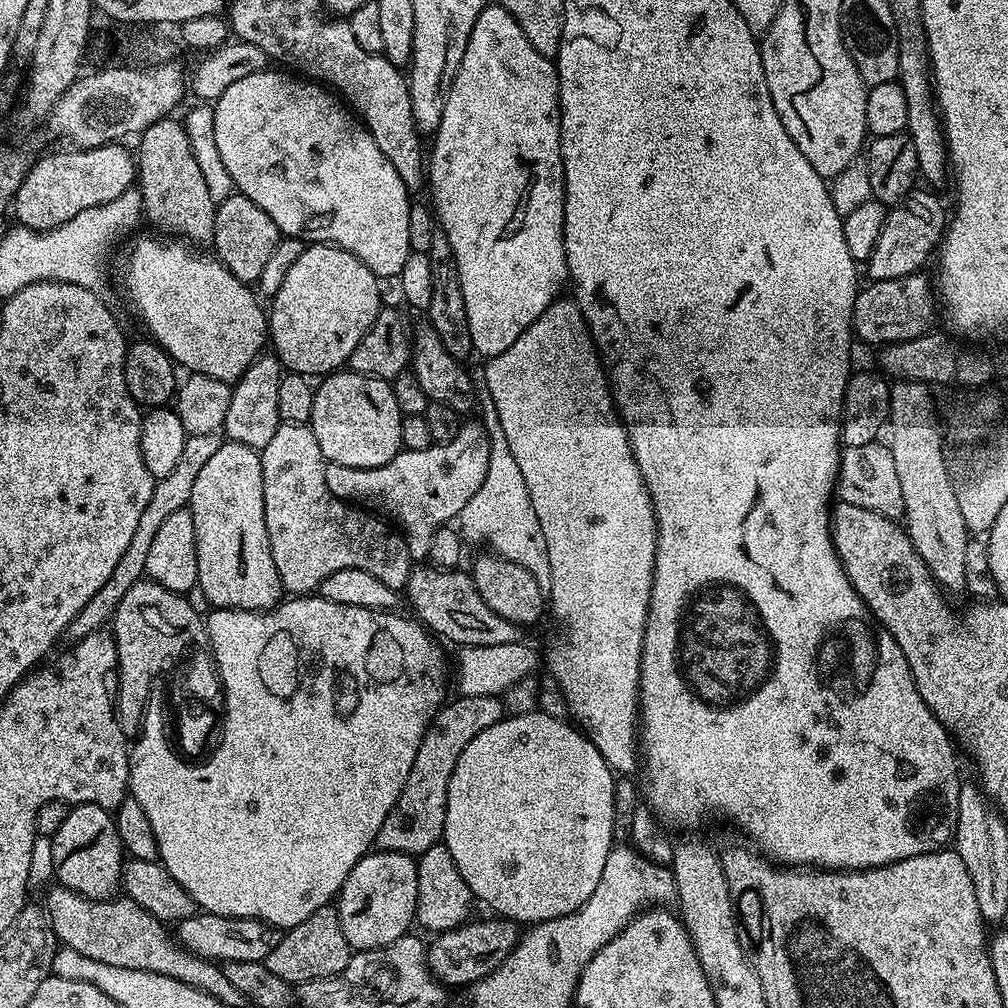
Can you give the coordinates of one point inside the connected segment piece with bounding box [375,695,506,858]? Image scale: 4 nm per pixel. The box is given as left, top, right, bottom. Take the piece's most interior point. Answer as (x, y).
(416, 822)

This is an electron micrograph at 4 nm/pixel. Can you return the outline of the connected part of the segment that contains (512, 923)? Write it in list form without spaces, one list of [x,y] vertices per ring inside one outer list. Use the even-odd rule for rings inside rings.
[[[493,917],[492,920],[480,922],[471,921],[450,931],[437,933],[427,945],[428,968],[435,974],[445,987],[465,986],[469,987],[486,977],[494,969],[500,967],[514,946],[520,941],[522,935],[517,921],[507,917]],[[474,922],[474,923],[473,923]],[[517,928],[517,929],[516,929]]]

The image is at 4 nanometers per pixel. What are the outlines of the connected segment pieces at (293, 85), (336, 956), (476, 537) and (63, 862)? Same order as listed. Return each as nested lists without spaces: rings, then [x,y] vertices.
[[[265,70],[258,74],[250,74],[250,78],[242,78],[229,86],[226,94],[222,94],[214,101],[214,137],[218,144],[218,151],[222,156],[223,165],[229,171],[230,178],[235,184],[235,191],[239,195],[250,198],[260,208],[260,211],[270,214],[271,227],[277,228],[280,234],[288,238],[299,238],[305,242],[327,242],[338,248],[345,248],[350,254],[354,254],[361,260],[377,278],[384,276],[399,277],[402,265],[405,264],[408,253],[412,251],[410,246],[410,214],[408,206],[410,193],[408,187],[398,178],[398,170],[390,166],[386,154],[378,150],[378,142],[368,132],[367,128],[360,123],[359,119],[346,107],[345,101],[335,91],[329,90],[319,82],[313,82],[299,75],[287,76],[284,72],[272,72]]]
[[[329,906],[314,910],[306,922],[298,922],[298,926],[287,929],[281,935],[278,946],[270,950],[270,954],[263,961],[270,970],[270,974],[278,974],[289,986],[299,986],[317,980],[336,976],[350,962],[353,949],[348,947],[346,934],[342,934],[340,913],[335,907]]]
[[[485,399],[483,403],[478,416],[492,443],[490,464],[486,478],[482,478],[482,486],[478,486],[474,498],[462,506],[458,531],[469,545],[485,544],[489,553],[522,566],[522,570],[530,570],[530,574],[534,574],[534,582],[546,590],[550,586],[550,554],[546,554],[546,538],[542,538],[538,514],[534,514],[530,490],[526,490],[526,481],[522,478],[522,470],[518,470],[518,462],[514,462],[514,454],[510,454],[510,446],[506,446],[506,433],[502,430],[502,422],[498,422],[494,402]]]
[[[78,804],[69,807],[66,818],[58,830],[51,833],[52,849],[54,850],[54,876],[59,887],[69,888],[91,900],[106,900],[112,892],[121,887],[120,871],[124,869],[126,853],[120,845],[120,831],[116,828],[113,813],[107,808],[99,808],[97,804]]]

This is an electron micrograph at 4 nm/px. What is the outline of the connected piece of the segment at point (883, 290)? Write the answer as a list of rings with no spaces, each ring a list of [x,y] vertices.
[[[923,271],[910,274],[906,278],[894,278],[893,280],[874,280],[867,286],[861,287],[856,294],[854,310],[852,311],[852,330],[857,337],[860,336],[868,344],[883,346],[885,344],[896,344],[900,340],[913,340],[925,335],[929,331],[928,323],[932,320],[932,300],[934,304],[934,288],[928,285]]]

